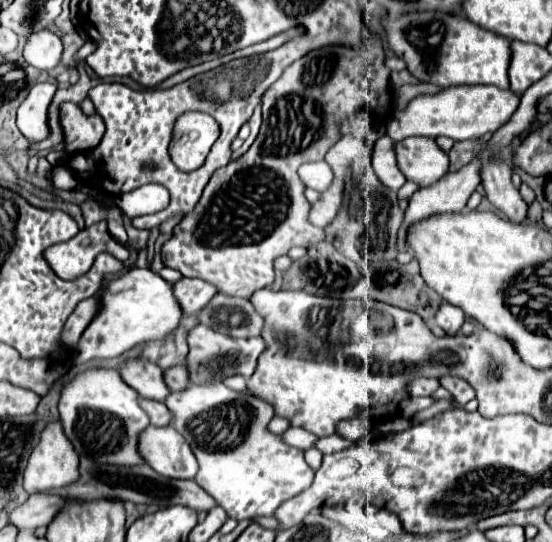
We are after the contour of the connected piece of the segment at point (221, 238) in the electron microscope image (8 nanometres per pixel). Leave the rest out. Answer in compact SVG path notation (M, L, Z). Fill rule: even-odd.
M367 35L365 49L361 49L353 61L347 61L345 55L333 57L333 51L325 47L297 59L263 95L263 125L259 137L243 157L223 167L223 177L211 177L197 209L181 219L173 237L163 245L163 263L181 271L185 277L199 277L213 283L223 295L249 299L255 291L269 287L275 281L273 261L277 257L287 255L295 245L311 249L325 241L325 231L309 221L311 203L305 197L305 185L299 179L297 169L307 161L317 161L327 155L327 151L341 139L339 129L347 115L357 115L367 109L376 115L376 119L386 118L393 108L389 75L391 71L385 67L385 49L377 35Z

